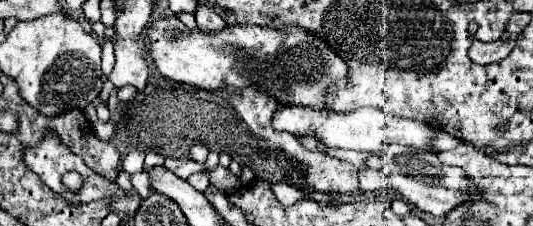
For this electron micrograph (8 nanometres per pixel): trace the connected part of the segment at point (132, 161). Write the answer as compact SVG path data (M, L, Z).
M133 150L131 154L127 154L123 158L123 170L129 174L141 172L143 170L143 160L145 160L145 152L143 150Z

